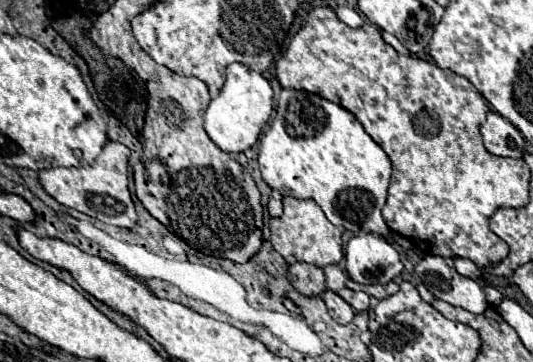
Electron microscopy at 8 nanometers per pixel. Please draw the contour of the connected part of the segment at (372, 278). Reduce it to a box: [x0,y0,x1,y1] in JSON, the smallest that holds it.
[345,234,401,284]

